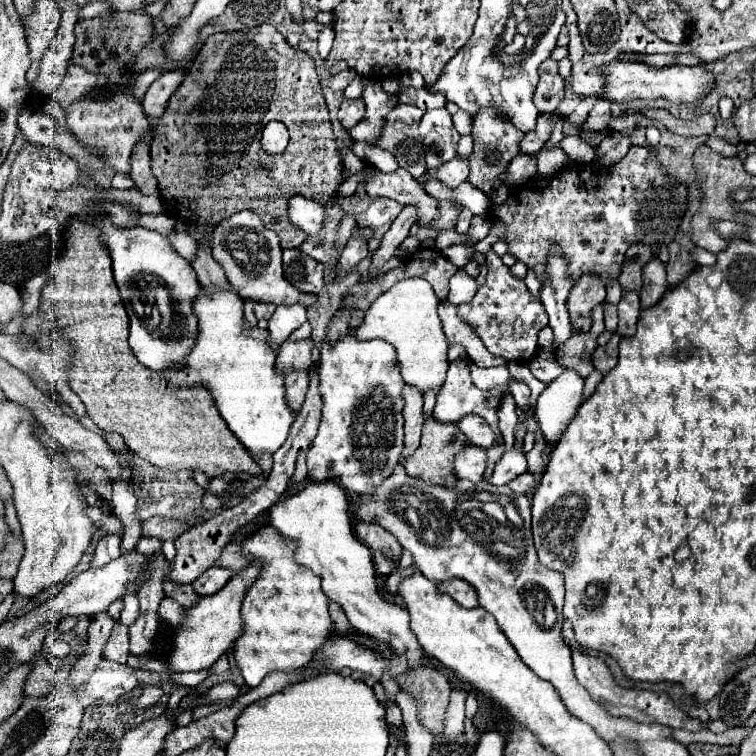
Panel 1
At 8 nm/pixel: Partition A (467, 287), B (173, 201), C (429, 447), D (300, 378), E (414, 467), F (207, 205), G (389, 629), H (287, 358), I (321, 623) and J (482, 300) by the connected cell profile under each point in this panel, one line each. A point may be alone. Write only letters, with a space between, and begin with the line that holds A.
A
B F
C E
D
G
H
I
J

